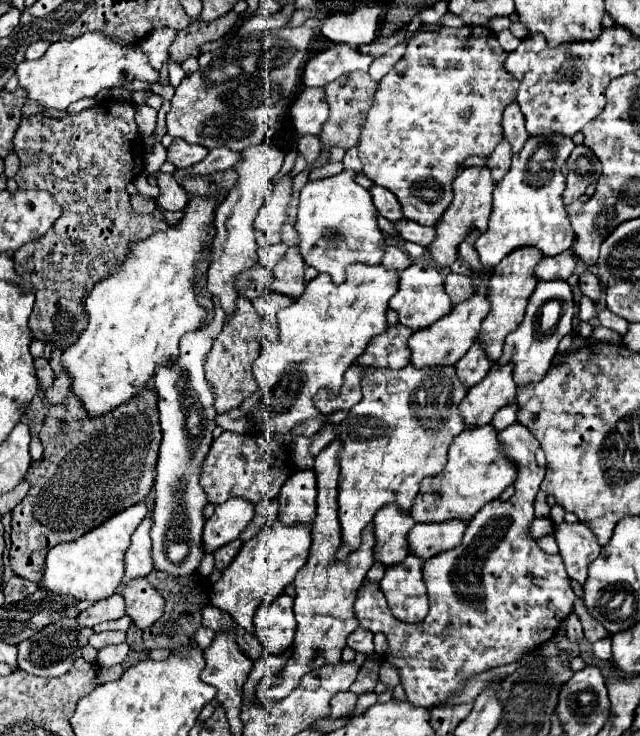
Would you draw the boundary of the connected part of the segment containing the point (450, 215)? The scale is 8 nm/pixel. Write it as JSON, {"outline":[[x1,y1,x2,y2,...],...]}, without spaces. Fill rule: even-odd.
{"outline":[[464,168,464,172,454,180,454,200,448,210,442,214,440,222,436,222,436,238,428,248,430,258,436,268,450,268,458,258,460,242,472,232,484,232,488,228,488,216,492,210,492,174,488,168]]}

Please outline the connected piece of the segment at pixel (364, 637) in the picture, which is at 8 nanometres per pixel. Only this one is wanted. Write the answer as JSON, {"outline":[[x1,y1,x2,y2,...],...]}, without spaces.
{"outline":[[364,628,354,630,348,636,348,648,352,648,354,652,362,652,362,654,372,654,374,652,374,642,372,642,374,634,372,632,364,632]]}

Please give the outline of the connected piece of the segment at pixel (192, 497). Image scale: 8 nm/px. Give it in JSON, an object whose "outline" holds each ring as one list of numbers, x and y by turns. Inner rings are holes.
{"outline":[[216,306,216,312,214,312,214,318,212,318,210,324,206,324,198,332,190,332,182,338,182,350,180,350,180,356,178,356,174,368,160,366,160,368,156,368,156,376,154,376,156,390,158,390,162,444,160,444,158,464,156,464,158,476,156,476,156,484,154,484,156,510,154,510,154,524,152,524,152,532,150,532,150,536,152,536,152,560,154,560,156,570,164,570,164,572,170,572,174,576,192,574,198,568,202,556,204,556,200,540,202,540,202,528,204,528,204,522,206,522,204,514,202,514,202,510,206,506,206,496,204,496,204,490,198,486,198,478,200,478,200,462,204,462,204,456,208,454,208,448,212,444,212,430,216,428,216,422,214,422,214,416,216,416,216,412,214,412,214,394,212,394,212,388,208,384,206,376,204,376,204,362,206,362,206,354,212,348,214,338,222,330,222,324,224,324,224,310,220,306],[172,526,180,528,180,536,188,544,188,556,180,564,174,564,168,558,164,558,166,556,166,544,168,544,168,530]]}

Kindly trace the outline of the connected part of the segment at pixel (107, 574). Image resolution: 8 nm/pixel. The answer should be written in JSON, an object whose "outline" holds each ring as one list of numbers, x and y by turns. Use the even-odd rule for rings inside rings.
{"outline":[[146,502,134,504,124,512,108,518,104,524,74,542,54,546,46,556,42,586,48,592,60,592,78,600,102,600,114,594,124,576,124,554,130,546,130,536,146,516]]}

